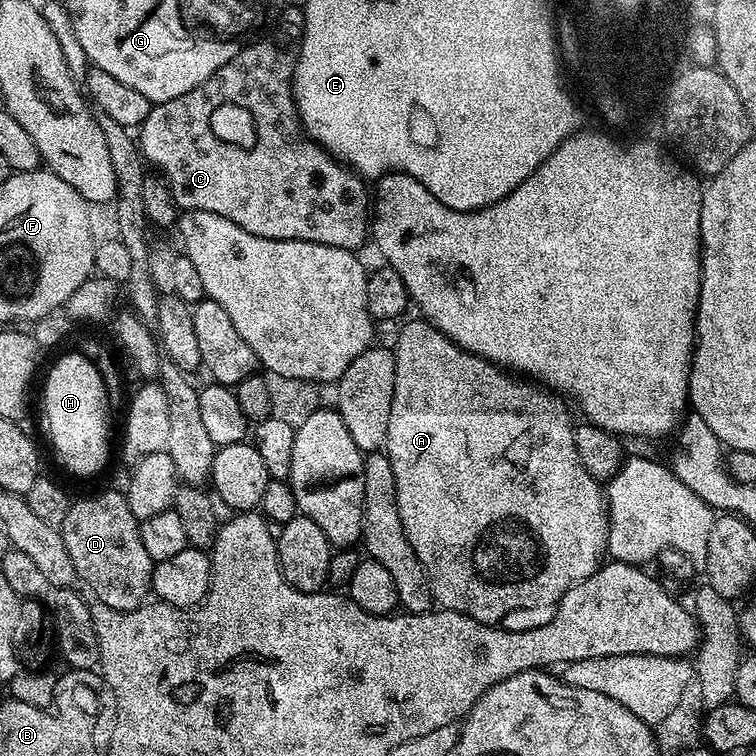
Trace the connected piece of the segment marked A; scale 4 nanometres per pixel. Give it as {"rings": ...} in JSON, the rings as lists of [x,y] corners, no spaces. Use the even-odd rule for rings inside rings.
{"rings":[[[415,318],[409,324],[400,328],[394,343],[394,402],[390,402],[390,430],[388,431],[388,442],[386,453],[394,470],[394,483],[397,487],[398,515],[402,520],[402,527],[414,554],[418,556],[418,562],[424,567],[428,577],[429,588],[432,591],[432,599],[445,612],[457,612],[473,616],[479,624],[495,625],[503,616],[511,612],[524,612],[527,608],[548,608],[559,605],[560,599],[571,590],[575,584],[581,584],[590,574],[594,574],[605,559],[608,550],[608,506],[605,493],[602,491],[601,481],[590,478],[586,474],[586,466],[578,458],[578,450],[574,450],[574,419],[568,413],[565,397],[557,394],[553,389],[540,382],[533,382],[528,378],[521,378],[511,371],[505,370],[501,365],[493,364],[490,360],[484,360],[475,356],[473,352],[467,352],[459,348],[454,341],[442,330],[438,330],[427,320]],[[436,482],[446,484],[460,484],[460,534],[452,534],[450,544],[440,544],[440,534],[436,534],[436,526],[440,528],[440,520],[420,520],[420,526],[414,528],[412,516],[448,516],[450,504],[456,502],[456,492],[436,494]]]}

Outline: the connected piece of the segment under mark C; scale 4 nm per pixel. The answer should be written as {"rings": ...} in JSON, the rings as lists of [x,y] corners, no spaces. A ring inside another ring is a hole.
{"rings":[[[296,23],[286,25],[276,40],[253,39],[237,56],[230,58],[222,70],[214,70],[214,74],[210,74],[206,82],[194,86],[194,90],[186,90],[186,94],[170,98],[170,102],[153,104],[146,122],[138,129],[139,147],[144,160],[157,168],[153,169],[172,189],[177,209],[218,214],[258,238],[309,240],[356,252],[370,240],[370,192],[364,189],[365,181],[317,143],[301,123],[293,95],[297,45],[301,37],[301,25]],[[223,108],[248,112],[252,124],[248,120],[241,124],[216,124],[216,115]],[[251,136],[256,139],[260,152],[251,152],[244,145]]]}

